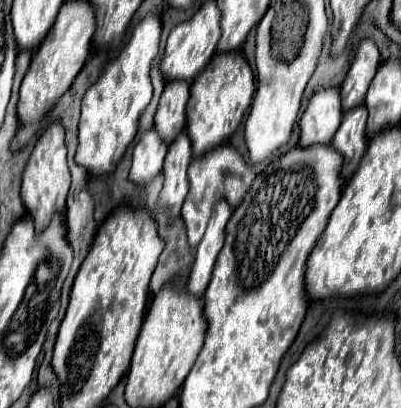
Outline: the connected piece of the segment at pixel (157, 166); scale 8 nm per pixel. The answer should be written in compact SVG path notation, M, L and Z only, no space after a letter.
M155 128L143 132L133 148L133 164L129 178L135 184L151 182L161 172L165 154L167 154L167 144L159 138Z

